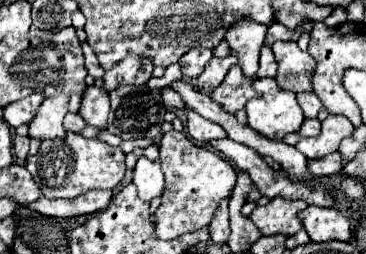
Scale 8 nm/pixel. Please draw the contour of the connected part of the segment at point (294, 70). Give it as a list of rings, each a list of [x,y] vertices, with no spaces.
[[[276,42],[272,46],[278,72],[276,82],[280,88],[290,92],[312,92],[312,74],[316,68],[314,58],[308,52],[302,52],[298,44],[292,42]]]

